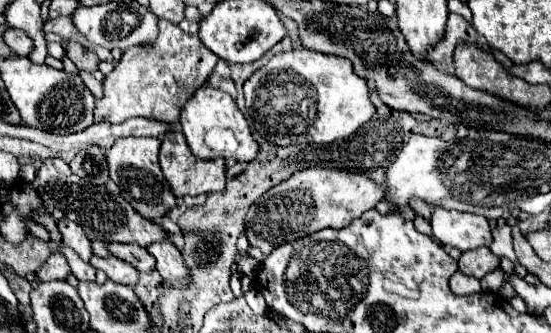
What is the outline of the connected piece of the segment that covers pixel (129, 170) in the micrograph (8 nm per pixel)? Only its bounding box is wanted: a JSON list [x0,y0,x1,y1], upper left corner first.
[107,137,177,217]

